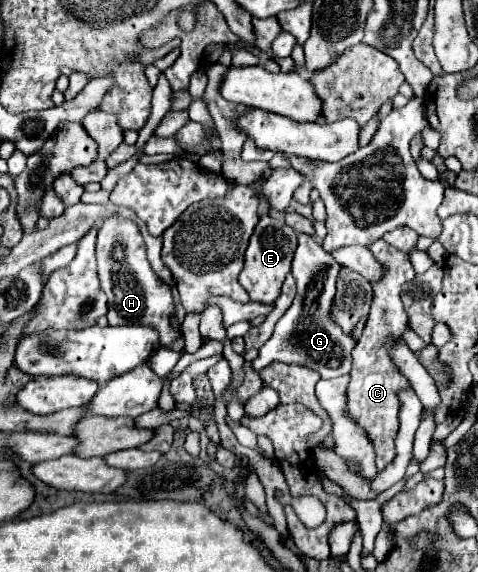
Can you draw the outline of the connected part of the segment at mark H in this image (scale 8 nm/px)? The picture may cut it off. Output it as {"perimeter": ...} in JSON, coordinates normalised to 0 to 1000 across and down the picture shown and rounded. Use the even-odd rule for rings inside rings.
{"perimeter":[[[232,376],[215,386],[203,407],[203,467],[211,505],[228,519],[228,568],[316,568],[337,586],[337,603],[358,603],[379,589],[354,572],[354,551],[362,547],[358,505],[316,474],[303,446],[303,421],[282,386],[253,376]],[[253,456],[253,463],[245,463]]]}

